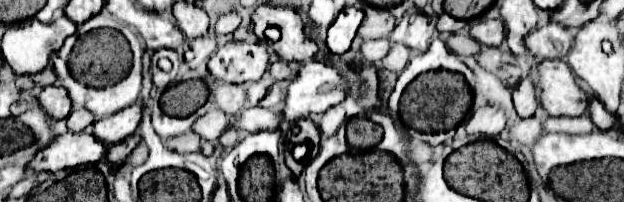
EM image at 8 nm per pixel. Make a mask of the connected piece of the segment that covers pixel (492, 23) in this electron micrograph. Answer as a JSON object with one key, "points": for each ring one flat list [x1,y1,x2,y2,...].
{"points":[[476,17,470,21,470,35,486,47,498,47,504,41,504,25,500,19,482,19]]}

